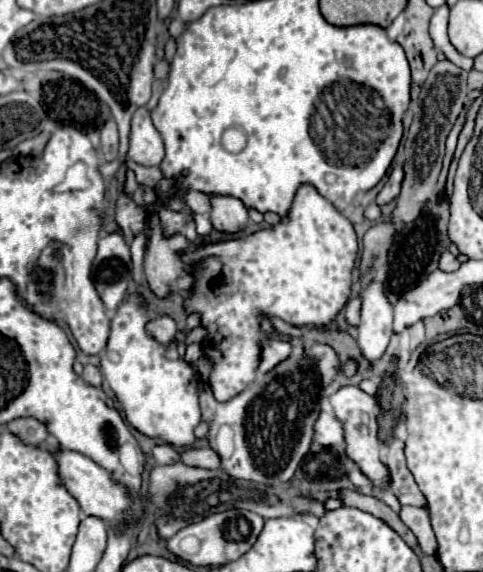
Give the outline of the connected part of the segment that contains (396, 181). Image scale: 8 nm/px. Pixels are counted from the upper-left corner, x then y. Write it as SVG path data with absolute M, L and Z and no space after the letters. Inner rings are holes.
M402 164L394 166L390 176L388 176L388 182L384 184L384 188L380 190L378 198L376 198L376 204L384 206L388 204L390 200L394 200L398 194L400 194L400 188L402 188L402 180L404 180L404 170L402 170Z

